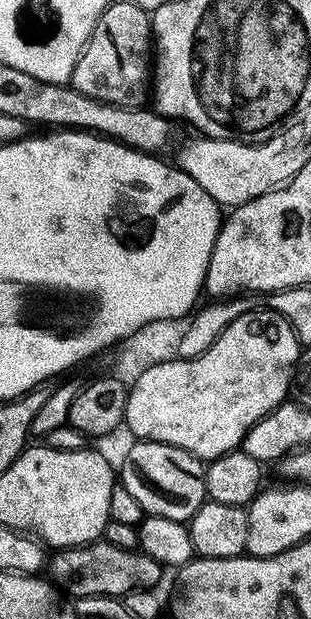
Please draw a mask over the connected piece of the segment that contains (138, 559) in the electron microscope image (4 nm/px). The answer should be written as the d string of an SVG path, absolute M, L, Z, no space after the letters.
M106 543L87 545L83 549L66 549L58 552L54 557L57 558L54 561L52 558L51 561L54 577L52 580L62 590L65 588L73 596L73 599L85 597L123 599L131 591L156 590L157 584L161 581L161 573L163 573L163 566L147 556L146 553L121 550L119 547Z

